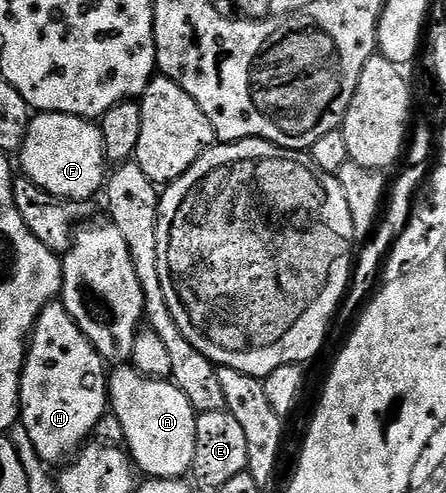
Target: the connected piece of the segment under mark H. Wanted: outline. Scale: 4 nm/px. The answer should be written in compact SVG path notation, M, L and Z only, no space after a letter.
M52 302L45 306L45 310L37 318L34 332L29 337L27 359L23 361L19 383L19 411L21 423L29 432L30 441L47 466L59 463L62 465L68 458L74 457L92 439L91 431L102 422L103 415L108 415L108 365L99 355L99 351L91 345L89 338L81 334L77 322L73 322L62 303Z

